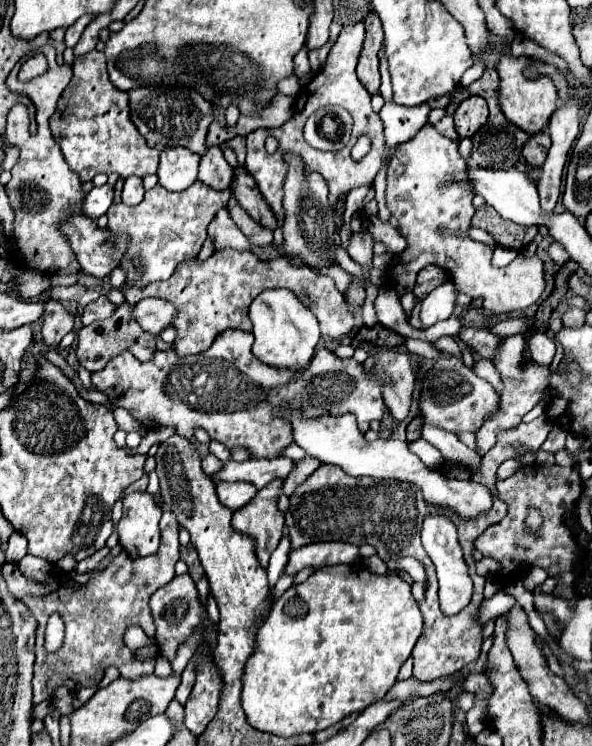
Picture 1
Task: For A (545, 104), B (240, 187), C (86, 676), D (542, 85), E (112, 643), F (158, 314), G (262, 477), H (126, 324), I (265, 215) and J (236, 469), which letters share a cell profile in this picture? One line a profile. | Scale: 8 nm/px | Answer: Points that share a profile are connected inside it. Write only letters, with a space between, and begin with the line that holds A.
A D
B I
C E
F
G J
H

